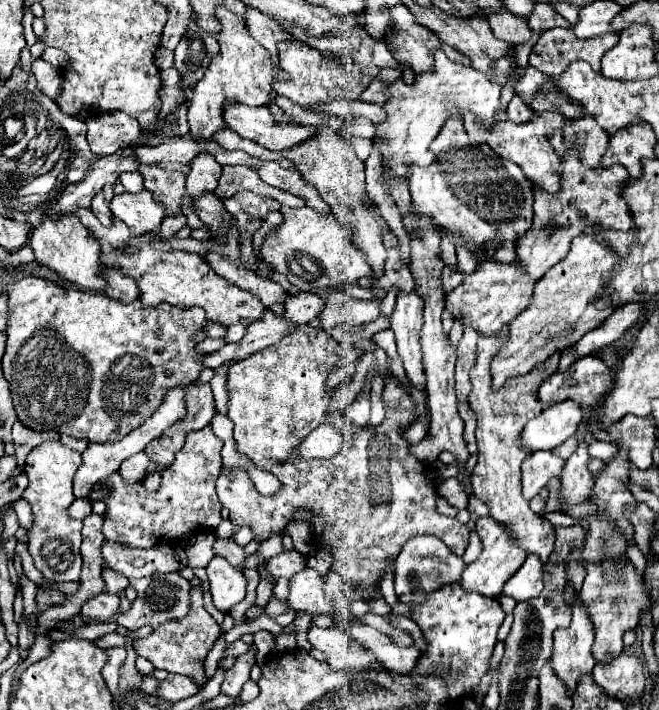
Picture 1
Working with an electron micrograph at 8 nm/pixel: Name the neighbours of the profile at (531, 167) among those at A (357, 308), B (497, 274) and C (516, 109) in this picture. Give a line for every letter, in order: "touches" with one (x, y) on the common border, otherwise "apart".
A: apart
B: touches (559, 180)
C: touches (521, 123)

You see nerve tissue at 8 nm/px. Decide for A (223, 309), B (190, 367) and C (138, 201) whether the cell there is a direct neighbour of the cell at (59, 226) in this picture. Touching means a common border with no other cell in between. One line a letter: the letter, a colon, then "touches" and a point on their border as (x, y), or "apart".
A: touches (91, 237)
B: touches (89, 290)
C: apart

